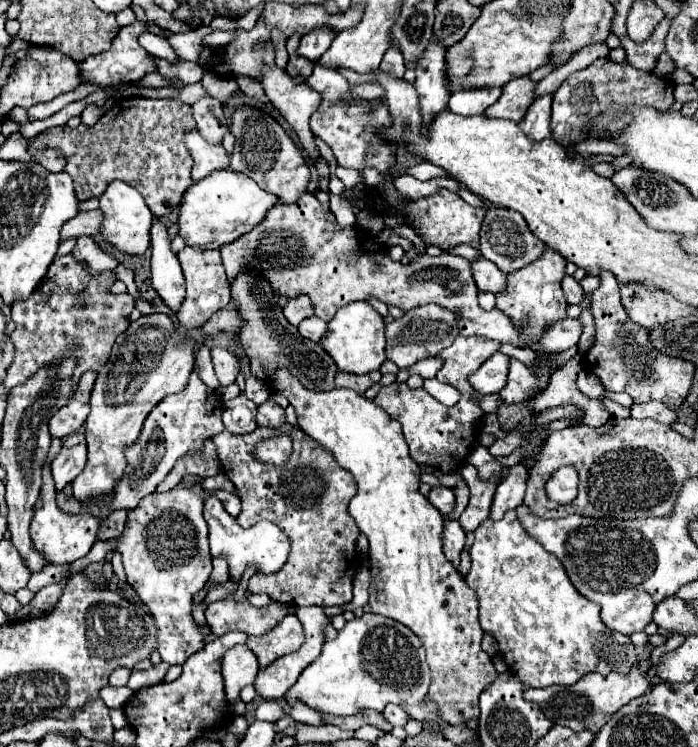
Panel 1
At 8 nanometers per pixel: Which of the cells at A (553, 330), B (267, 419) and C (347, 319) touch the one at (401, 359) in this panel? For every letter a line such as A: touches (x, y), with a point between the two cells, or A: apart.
A: touches (440, 306)
B: apart
C: touches (385, 340)

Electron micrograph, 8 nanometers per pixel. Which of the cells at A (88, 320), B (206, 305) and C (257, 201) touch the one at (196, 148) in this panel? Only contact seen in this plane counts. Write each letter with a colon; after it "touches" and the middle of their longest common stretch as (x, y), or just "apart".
A: apart
B: apart
C: touches (210, 173)

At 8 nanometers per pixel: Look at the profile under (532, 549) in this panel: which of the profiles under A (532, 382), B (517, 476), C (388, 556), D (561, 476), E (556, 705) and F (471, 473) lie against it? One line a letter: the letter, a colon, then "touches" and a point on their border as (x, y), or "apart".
A: apart
B: touches (503, 514)
C: touches (478, 604)
D: apart
E: touches (582, 676)
F: touches (480, 523)

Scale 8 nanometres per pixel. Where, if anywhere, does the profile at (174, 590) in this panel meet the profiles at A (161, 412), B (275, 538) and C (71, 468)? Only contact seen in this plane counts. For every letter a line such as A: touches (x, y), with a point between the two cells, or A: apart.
A: touches (141, 500)
B: touches (207, 526)
C: apart

